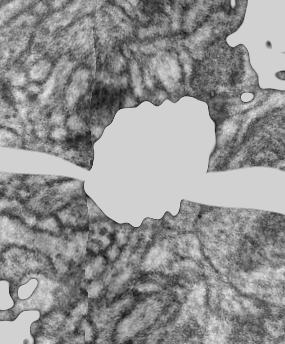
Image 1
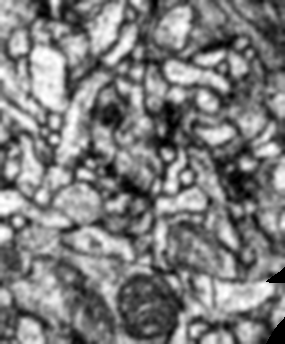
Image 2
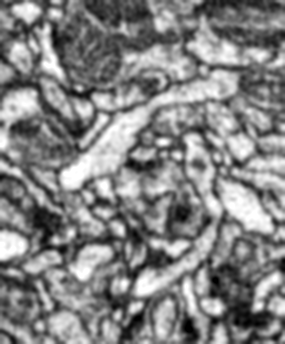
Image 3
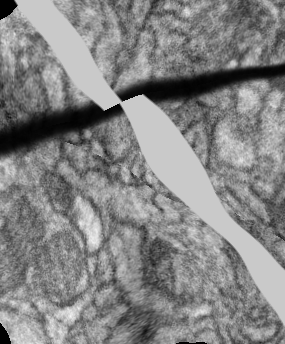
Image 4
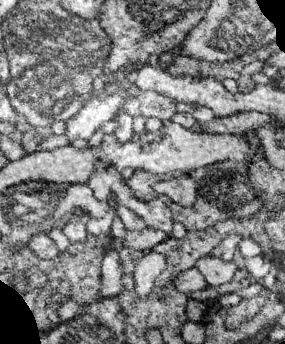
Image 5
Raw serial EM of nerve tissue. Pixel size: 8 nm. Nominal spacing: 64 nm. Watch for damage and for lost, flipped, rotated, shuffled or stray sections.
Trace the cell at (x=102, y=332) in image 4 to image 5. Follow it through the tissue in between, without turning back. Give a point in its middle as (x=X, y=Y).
(x=12, y=150)

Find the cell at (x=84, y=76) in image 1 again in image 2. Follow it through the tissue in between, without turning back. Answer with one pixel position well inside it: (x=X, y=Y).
(x=207, y=101)

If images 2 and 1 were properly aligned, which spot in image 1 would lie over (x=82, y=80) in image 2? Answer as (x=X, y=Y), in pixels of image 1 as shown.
(x=51, y=250)

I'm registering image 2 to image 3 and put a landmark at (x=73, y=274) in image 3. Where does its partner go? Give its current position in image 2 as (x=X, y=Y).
(x=238, y=124)

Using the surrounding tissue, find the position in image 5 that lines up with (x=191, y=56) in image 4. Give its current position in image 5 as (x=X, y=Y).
(x=271, y=211)

